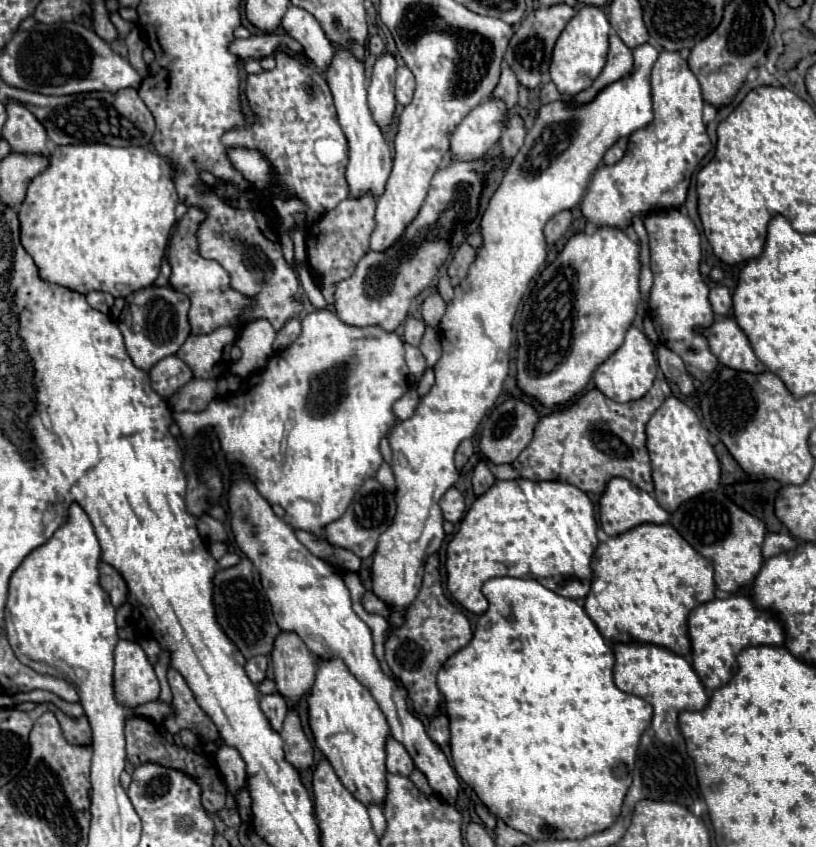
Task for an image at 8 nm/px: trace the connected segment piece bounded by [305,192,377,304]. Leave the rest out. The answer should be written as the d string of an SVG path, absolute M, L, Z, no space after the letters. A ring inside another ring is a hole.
M365 192L359 198L347 198L339 202L335 210L327 212L327 216L307 228L307 262L313 274L319 278L321 292L329 304L333 302L335 282L349 278L355 270L355 262L359 262L359 258L369 250L369 238L375 230L375 202L377 198L371 192Z

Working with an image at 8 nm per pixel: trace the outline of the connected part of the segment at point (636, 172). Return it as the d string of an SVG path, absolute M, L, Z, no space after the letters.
M663 50L653 66L651 74L651 90L653 90L653 122L649 122L645 128L633 132L629 136L629 144L625 150L625 156L613 164L613 166L601 166L593 174L593 180L589 184L589 190L583 198L581 210L589 222L595 226L617 226L627 228L631 224L631 218L635 214L645 214L647 210L657 208L679 208L685 202L687 188L691 182L691 176L703 156L711 150L711 140L705 132L703 124L703 96L697 76L691 72L687 60L679 52L667 52Z

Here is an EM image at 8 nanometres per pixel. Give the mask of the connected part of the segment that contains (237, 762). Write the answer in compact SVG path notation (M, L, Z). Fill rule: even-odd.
M223 744L217 752L217 766L219 766L231 794L235 794L239 788L243 788L247 772L245 772L245 762L239 756L237 748Z

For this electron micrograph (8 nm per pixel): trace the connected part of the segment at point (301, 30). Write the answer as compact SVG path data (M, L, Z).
M291 4L281 20L281 26L305 48L305 56L313 66L319 70L327 66L327 58L331 58L331 44L313 14Z

